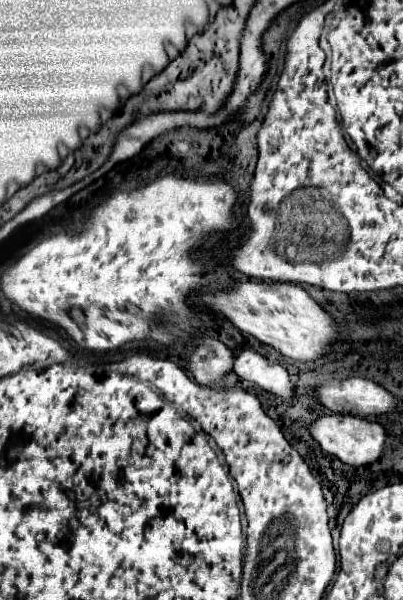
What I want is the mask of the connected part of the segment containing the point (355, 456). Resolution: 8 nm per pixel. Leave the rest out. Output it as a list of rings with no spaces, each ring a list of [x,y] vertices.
[[[350,414],[320,416],[308,426],[308,432],[320,444],[320,448],[324,452],[336,456],[338,460],[342,460],[344,464],[350,464],[350,466],[370,464],[370,462],[378,460],[384,452],[384,440],[386,440],[384,428],[378,422],[370,422],[370,420],[364,420],[358,416],[350,416]]]

